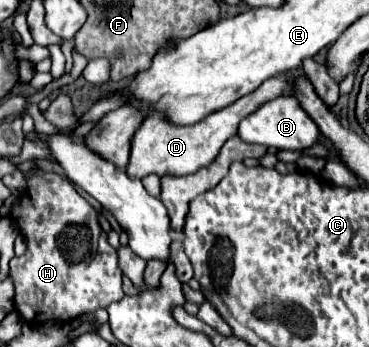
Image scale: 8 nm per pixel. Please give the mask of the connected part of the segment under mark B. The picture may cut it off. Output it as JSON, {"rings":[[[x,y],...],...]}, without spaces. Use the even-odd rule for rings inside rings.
{"rings":[[[275,97],[275,101],[267,101],[259,111],[247,115],[241,121],[237,135],[247,143],[267,145],[271,149],[305,149],[317,141],[319,129],[295,97]]]}

